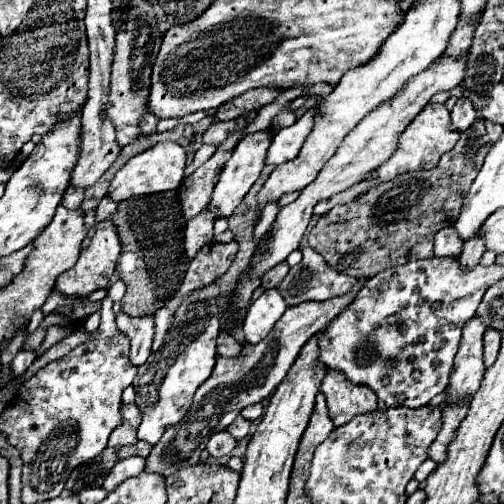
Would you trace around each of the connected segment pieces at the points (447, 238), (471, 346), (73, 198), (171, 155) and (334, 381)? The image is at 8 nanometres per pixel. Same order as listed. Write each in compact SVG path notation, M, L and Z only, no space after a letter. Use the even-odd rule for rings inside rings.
M445 226L435 234L435 256L459 256L463 240L453 226Z
M473 316L465 328L459 352L455 356L455 366L451 372L451 380L447 386L447 398L445 402L461 400L463 396L471 396L479 390L479 384L485 374L483 364L483 334L487 330L487 324L481 322L479 316Z
M67 188L67 190L65 190L65 196L63 196L63 200L61 200L61 204L63 204L65 208L75 210L75 208L81 206L81 200L83 200L83 190Z
M159 142L153 148L133 156L111 180L107 196L113 202L129 200L133 196L145 196L145 194L157 194L165 190L175 190L181 186L185 170L185 150L175 142Z
M327 372L321 382L321 392L327 398L329 418L335 426L343 426L359 414L377 410L377 396L367 386L351 384L341 372Z

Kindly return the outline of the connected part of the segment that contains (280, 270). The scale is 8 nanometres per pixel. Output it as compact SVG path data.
M287 262L277 264L277 268L273 268L273 270L265 272L265 276L263 276L263 288L275 288L275 286L285 278L285 274L287 274L287 272L289 272Z

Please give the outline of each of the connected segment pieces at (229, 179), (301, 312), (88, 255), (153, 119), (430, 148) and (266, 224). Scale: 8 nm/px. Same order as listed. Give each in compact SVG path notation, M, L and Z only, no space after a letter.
M261 130L261 132L253 132L253 134L243 136L241 142L235 146L233 156L223 166L223 172L221 172L219 182L215 186L215 192L213 192L211 206L217 208L217 216L227 216L229 218L233 214L233 210L241 204L241 200L245 198L249 188L255 184L255 180L259 178L259 174L265 166L265 154L267 154L267 148L271 146L271 140L273 140L273 132L271 130Z
M357 280L357 288L353 292L347 292L345 296L329 298L325 302L303 302L299 306L291 306L285 310L285 314L279 318L277 326L269 332L267 338L263 338L259 344L243 344L243 354L237 358L217 358L215 370L207 382L203 382L193 398L193 404L185 418L179 422L181 430L177 430L177 424L169 428L163 438L153 446L145 460L147 472L157 472L159 476L167 478L177 468L195 466L201 462L201 452L205 450L207 440L221 430L227 430L227 426L239 416L239 412L251 404L257 404L265 400L285 378L287 370L299 356L305 342L323 332L329 322L349 306L349 300L357 296L357 292L363 288L365 280Z
M105 220L103 224L99 224L95 236L91 238L89 248L85 248L81 252L77 264L57 278L57 292L61 292L63 296L69 296L69 298L79 298L79 296L89 296L91 292L95 292L99 288L105 288L109 284L111 274L115 272L119 254L121 254L121 240L119 240L117 228L111 220Z
M149 112L145 113L140 120L140 127L144 134L154 133L157 130L159 118Z
M427 104L425 106L425 112L419 112L415 116L415 120L405 128L405 132L399 136L399 144L397 144L397 150L393 152L393 156L381 164L377 170L369 172L369 176L363 180L363 182L357 182L353 188L347 188L345 192L339 192L327 200L321 200L317 202L315 206L315 214L327 214L333 206L337 204L347 204L349 200L355 200L357 196L363 196L373 184L379 182L389 182L393 180L395 176L399 174L405 174L405 172L413 172L413 170L429 170L429 168L435 168L439 158L449 152L459 140L459 132L453 132L449 130L449 110L443 106L443 104Z
M268 203L262 214L259 223L255 227L253 242L255 245L259 243L259 241L264 237L264 235L269 230L273 221L276 218L277 213L279 212L280 206L276 203Z

